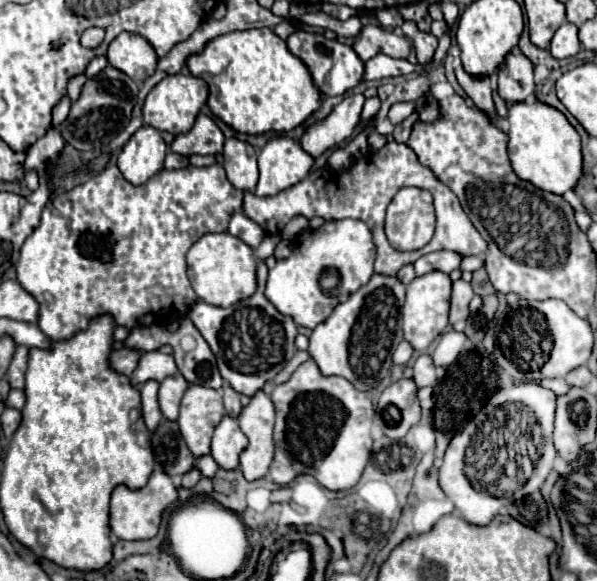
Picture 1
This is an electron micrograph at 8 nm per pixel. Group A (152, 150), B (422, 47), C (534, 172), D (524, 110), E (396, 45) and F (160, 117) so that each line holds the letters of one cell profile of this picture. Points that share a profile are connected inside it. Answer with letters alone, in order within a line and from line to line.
A
B
C D
E
F

